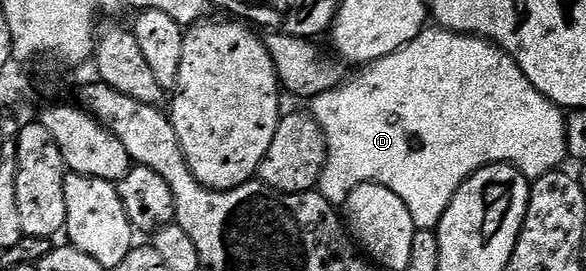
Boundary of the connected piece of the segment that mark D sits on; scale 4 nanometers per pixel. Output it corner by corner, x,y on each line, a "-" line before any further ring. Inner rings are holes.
427,27
411,43
407,43
399,51
395,51
383,59
372,62
368,68
358,73
361,74
354,81
352,79
346,80
338,85
337,88
329,89
326,93
320,93
315,99
315,105
317,105
315,116
317,122
321,124
321,130
325,133
325,142
329,148
329,154
325,160
325,170
321,176
319,192
334,207
344,206
350,191
355,187
360,185
382,185
391,191
395,191
395,195
399,195
399,199
403,199
403,203
407,203
407,207
413,216
413,222
415,222
418,229
436,230
438,223
443,219
443,211
447,211
455,191
459,191
461,184
472,173
479,172
486,165
504,165
508,163
519,169
524,177
536,179
554,172
560,166
557,164
563,159
566,160
569,152
567,147
568,136
565,133
567,126
566,114
562,112
556,103
548,101
529,82
527,75
523,75
523,71
517,65
517,62
504,49
498,49
496,45
476,35
454,33
451,29
440,27

